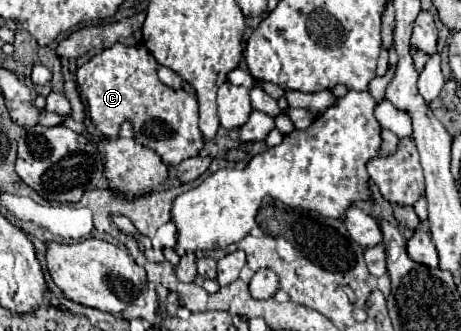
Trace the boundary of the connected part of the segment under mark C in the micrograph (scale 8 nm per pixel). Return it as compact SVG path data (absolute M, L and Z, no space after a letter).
M114 44L90 62L78 68L76 78L80 94L88 100L90 118L104 136L116 136L124 120L134 124L138 142L156 150L166 164L178 166L182 160L196 156L204 146L198 130L198 100L184 88L168 88L158 78L158 60L144 44Z

